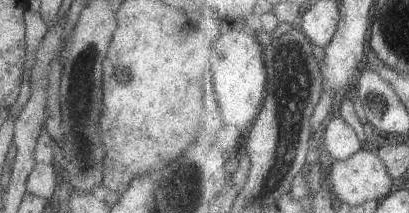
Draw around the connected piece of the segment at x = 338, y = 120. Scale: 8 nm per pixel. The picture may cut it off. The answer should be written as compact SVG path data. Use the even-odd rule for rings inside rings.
M335 113L325 123L323 147L327 151L325 162L348 160L362 150L356 130Z

